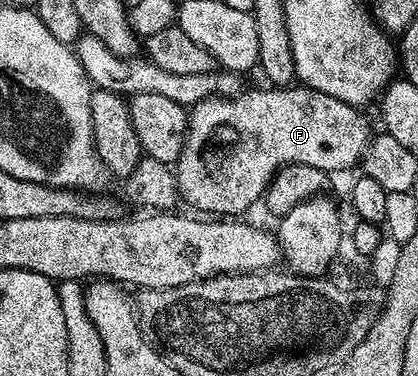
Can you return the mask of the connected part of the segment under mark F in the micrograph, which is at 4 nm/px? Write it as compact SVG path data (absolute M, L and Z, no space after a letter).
M303 84L291 88L267 89L245 89L235 97L207 98L191 107L184 147L180 158L174 163L174 173L179 197L196 209L193 211L208 216L244 216L255 202L257 205L263 199L272 177L283 166L297 162L310 164L310 168L333 172L348 170L363 158L370 141L368 118L364 115L367 113Z

